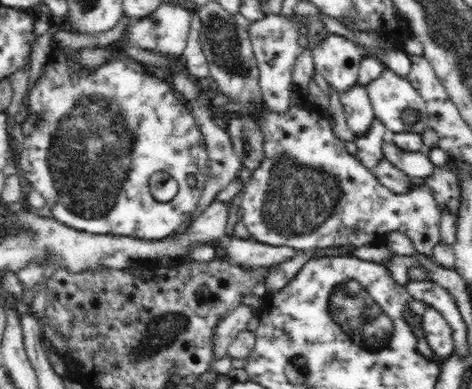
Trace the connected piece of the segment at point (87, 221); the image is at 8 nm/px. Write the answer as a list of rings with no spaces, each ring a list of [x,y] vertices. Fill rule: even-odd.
[[[60,50],[60,52],[52,51],[48,61],[42,69],[42,75],[36,85],[27,91],[24,97],[23,104],[26,104],[26,117],[20,123],[24,138],[19,140],[17,147],[19,148],[16,155],[16,161],[19,162],[26,179],[29,181],[30,187],[33,187],[39,194],[42,194],[46,200],[46,205],[52,210],[54,219],[68,227],[79,229],[80,231],[98,235],[113,235],[113,236],[128,236],[142,240],[162,240],[172,234],[178,233],[187,226],[187,221],[190,219],[192,211],[198,207],[200,197],[204,190],[206,179],[209,171],[209,157],[206,149],[206,144],[203,139],[203,134],[195,121],[194,115],[187,105],[180,98],[176,97],[176,93],[170,87],[170,83],[165,81],[160,76],[152,74],[152,69],[145,67],[134,61],[129,55],[120,55],[120,57],[112,58],[106,65],[98,67],[96,71],[81,71],[75,65],[75,56],[77,51]],[[154,173],[169,173],[176,179],[179,185],[178,194],[168,201],[168,203],[160,203],[156,201],[150,192],[150,177]],[[188,177],[194,177],[194,189],[190,189],[188,185]]]

